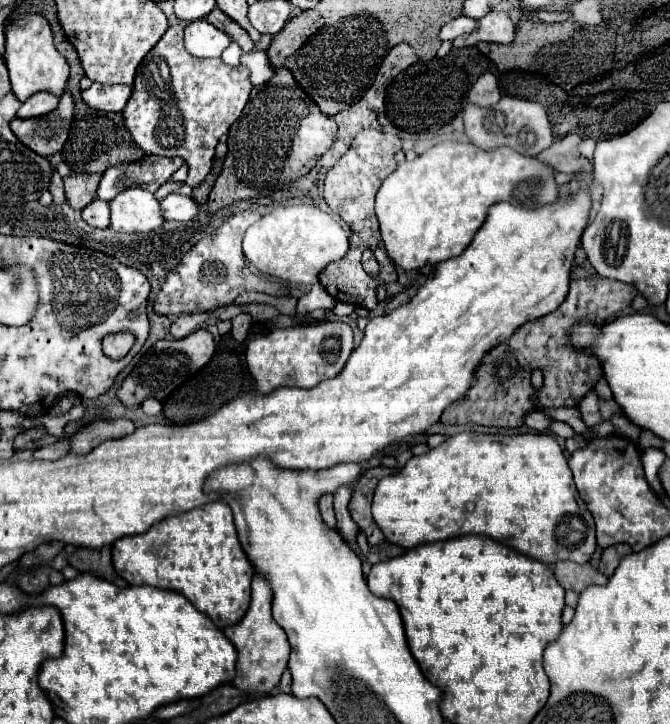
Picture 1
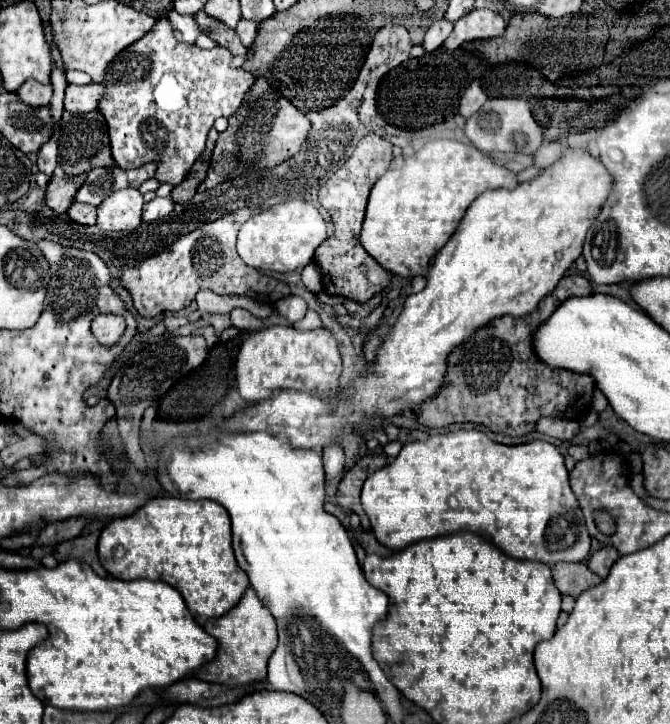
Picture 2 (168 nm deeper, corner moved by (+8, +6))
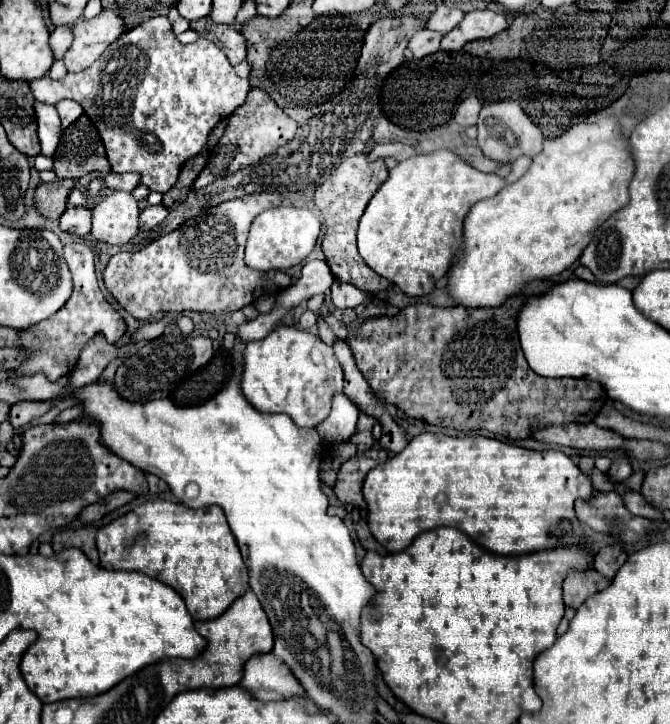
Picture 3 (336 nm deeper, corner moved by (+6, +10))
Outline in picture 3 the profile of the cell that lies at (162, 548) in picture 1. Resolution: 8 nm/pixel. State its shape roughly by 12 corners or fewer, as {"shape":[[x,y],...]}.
{"shape":[[150,500],[100,528],[102,568],[218,618],[248,570],[218,506]]}

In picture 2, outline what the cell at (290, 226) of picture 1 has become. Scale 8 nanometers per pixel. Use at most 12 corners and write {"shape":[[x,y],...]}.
{"shape":[[308,202],[262,210],[238,232],[240,258],[292,272],[328,224]]}

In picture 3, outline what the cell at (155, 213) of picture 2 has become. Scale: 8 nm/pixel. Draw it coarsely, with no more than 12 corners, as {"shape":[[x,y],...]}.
{"shape":[[148,206],[140,214],[140,230],[152,230],[168,216],[168,210]]}

